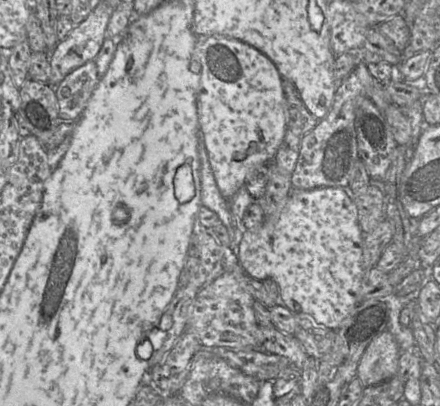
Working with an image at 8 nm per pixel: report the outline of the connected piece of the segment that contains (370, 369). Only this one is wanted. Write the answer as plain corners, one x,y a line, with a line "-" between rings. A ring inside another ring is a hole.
385,330
365,349
356,377
364,388
383,383
397,375
401,350
393,335

